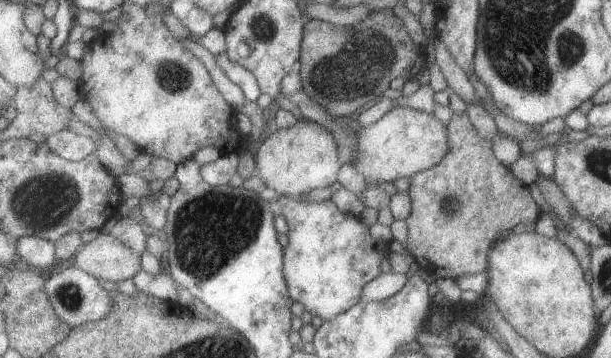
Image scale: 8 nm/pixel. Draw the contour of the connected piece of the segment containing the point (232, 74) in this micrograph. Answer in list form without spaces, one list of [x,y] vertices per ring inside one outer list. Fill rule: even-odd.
[[[227,52],[214,57],[227,77],[241,88],[246,99],[257,102],[264,94],[257,77],[248,68],[232,61]]]

